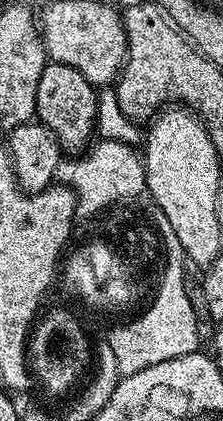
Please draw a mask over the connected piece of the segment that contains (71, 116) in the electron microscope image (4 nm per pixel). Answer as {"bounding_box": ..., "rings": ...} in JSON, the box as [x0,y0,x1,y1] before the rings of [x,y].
{"bounding_box":[35,61,98,152],"rings":[[[50,61],[39,76],[39,90],[35,92],[37,105],[36,121],[46,126],[61,143],[65,152],[81,152],[90,145],[93,134],[93,121],[97,118],[98,91],[75,68],[67,64]]]}

